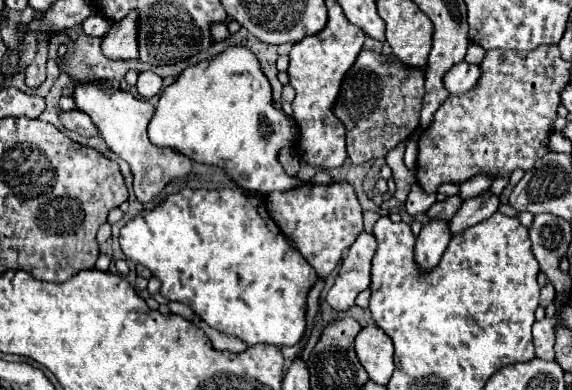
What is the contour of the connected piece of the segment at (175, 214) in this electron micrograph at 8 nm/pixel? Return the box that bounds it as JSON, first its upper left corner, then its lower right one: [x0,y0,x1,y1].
[120,190,316,346]

